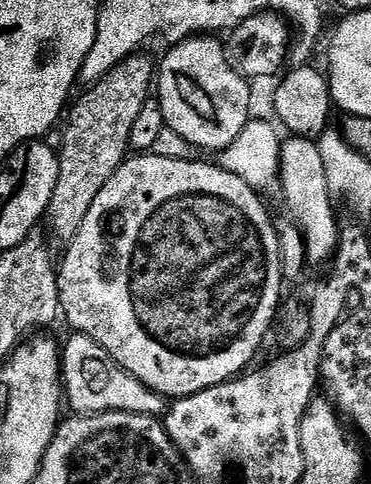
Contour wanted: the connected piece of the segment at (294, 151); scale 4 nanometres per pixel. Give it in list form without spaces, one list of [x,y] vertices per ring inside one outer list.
[[[291,135],[286,139],[288,141],[281,145],[277,153],[277,185],[283,188],[283,201],[291,212],[290,220],[303,236],[303,245],[307,248],[307,261],[315,265],[321,264],[322,261],[330,262],[335,255],[341,227],[339,223],[335,223],[335,209],[331,206],[333,194],[325,179],[325,163],[321,163],[321,151],[318,144],[308,137]]]

